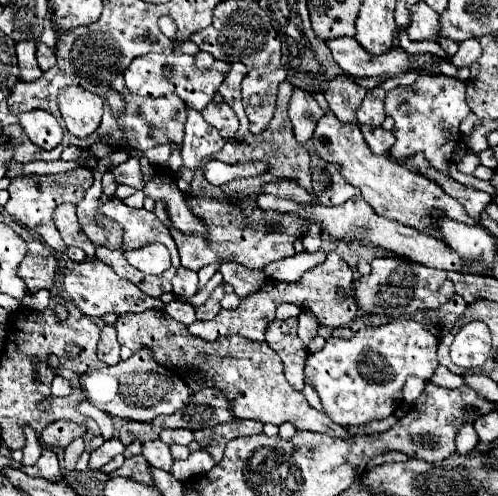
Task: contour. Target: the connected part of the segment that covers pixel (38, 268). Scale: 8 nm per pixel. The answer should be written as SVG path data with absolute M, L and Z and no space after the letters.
M29 254L21 260L19 264L19 278L25 280L25 286L29 288L29 292L37 292L41 288L51 288L53 286L53 278L55 278L55 270L57 270L57 260L53 254L53 268L47 266L45 262L37 262L35 258L31 258Z

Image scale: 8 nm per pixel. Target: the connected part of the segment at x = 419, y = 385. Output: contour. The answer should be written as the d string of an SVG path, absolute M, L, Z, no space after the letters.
M409 376L403 388L404 405L407 406L413 405L414 402L417 400L417 398L421 396L421 392L423 392L423 388L425 388L425 382L423 382L421 378L417 378L417 376Z

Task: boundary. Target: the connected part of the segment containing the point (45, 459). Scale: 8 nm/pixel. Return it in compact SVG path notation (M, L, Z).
M49 446L43 448L43 456L37 460L35 466L21 466L21 470L29 476L41 476L47 480L63 480L59 470L59 460L55 458L55 452Z

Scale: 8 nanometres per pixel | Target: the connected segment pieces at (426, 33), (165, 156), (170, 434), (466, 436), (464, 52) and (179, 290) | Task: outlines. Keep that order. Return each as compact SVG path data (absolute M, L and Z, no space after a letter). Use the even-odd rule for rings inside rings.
M419 2L413 6L413 18L407 28L407 36L411 42L417 40L431 40L437 42L439 32L439 14L429 8L425 2Z
M165 144L165 146L155 146L155 148L149 148L143 152L143 156L151 162L151 164L165 164L171 156L171 148Z
M181 428L181 430L163 430L161 440L165 444L183 444L183 446L187 446L193 440L193 432L185 430L185 428Z
M473 424L461 426L461 430L457 434L457 452L463 454L463 456L467 456L467 454L471 454L475 450L477 442L479 442L479 436L477 436Z
M465 40L465 42L459 42L459 50L457 54L451 58L451 64L455 64L457 68L465 68L465 66L471 66L477 58L481 56L481 46L479 46L479 40Z
M183 266L175 272L175 276L173 276L171 282L173 282L173 292L177 296L191 298L197 292L197 272L185 270Z

